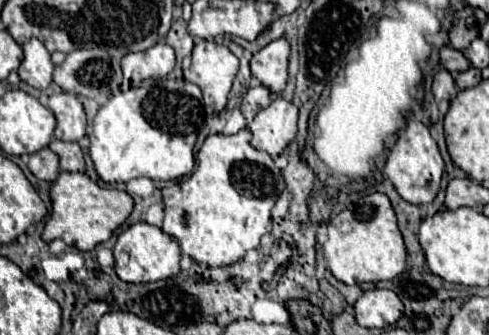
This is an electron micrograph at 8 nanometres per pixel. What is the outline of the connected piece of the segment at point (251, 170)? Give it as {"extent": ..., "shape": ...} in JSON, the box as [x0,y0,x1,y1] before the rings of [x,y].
{"extent":[161,129,285,267],"shape":[[[241,129],[235,135],[209,135],[197,153],[197,169],[181,181],[163,187],[161,191],[165,201],[165,221],[161,229],[175,237],[181,245],[181,251],[197,263],[209,267],[237,263],[249,249],[259,249],[259,239],[267,233],[271,209],[279,197],[279,183],[285,185],[285,181],[279,169],[273,165],[273,159],[267,153],[253,149],[249,141],[249,129]]]}

